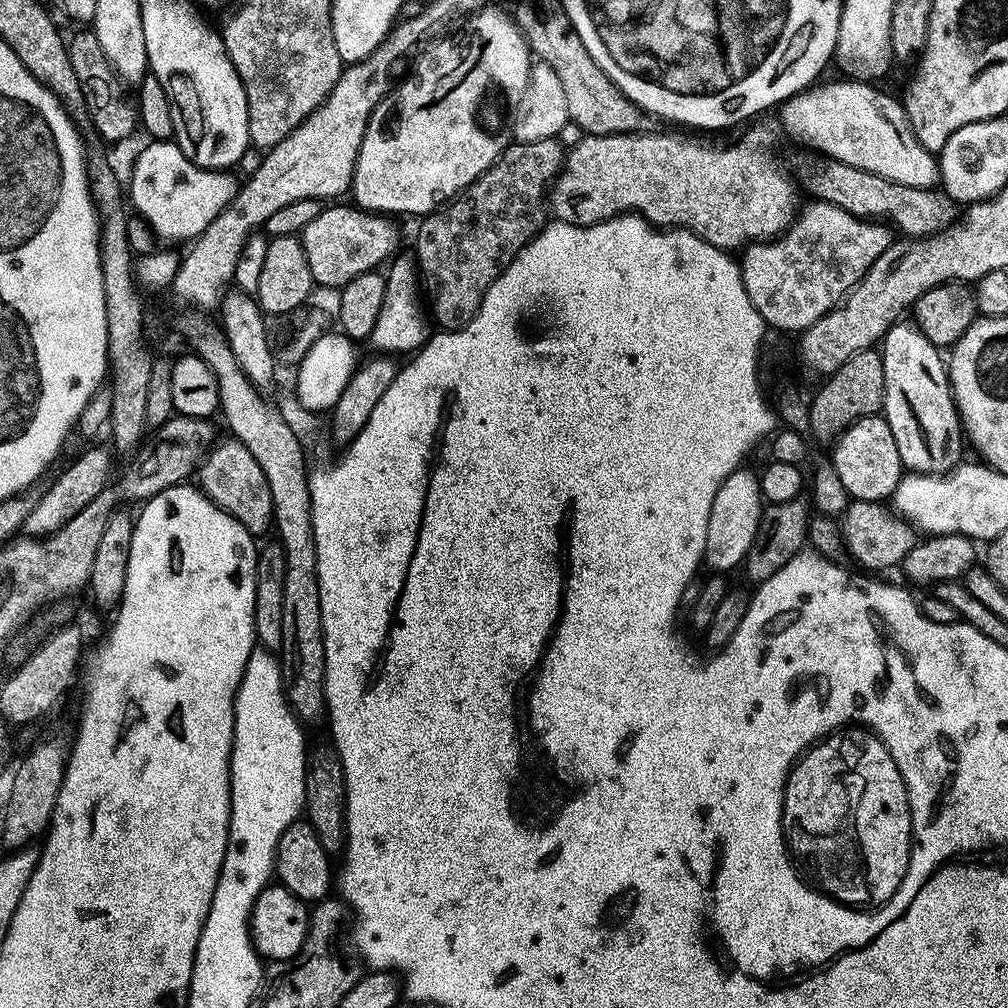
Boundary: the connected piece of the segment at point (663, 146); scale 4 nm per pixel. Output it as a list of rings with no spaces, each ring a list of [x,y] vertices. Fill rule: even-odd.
[[[584,134],[579,143],[570,148],[570,159],[550,188],[552,212],[556,215],[553,217],[559,223],[588,228],[621,214],[639,214],[653,226],[683,228],[715,248],[725,250],[740,250],[753,241],[767,242],[791,225],[801,193],[764,153],[762,141],[744,140],[737,148],[699,148],[696,144],[687,148],[674,136],[640,135]]]

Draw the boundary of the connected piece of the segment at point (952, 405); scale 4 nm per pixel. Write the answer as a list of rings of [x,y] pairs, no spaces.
[[[897,322],[882,337],[882,366],[884,367],[884,406],[882,415],[894,434],[901,465],[912,474],[948,474],[957,467],[962,444],[962,425],[956,402],[952,398],[952,382],[941,349],[930,343],[915,323]]]

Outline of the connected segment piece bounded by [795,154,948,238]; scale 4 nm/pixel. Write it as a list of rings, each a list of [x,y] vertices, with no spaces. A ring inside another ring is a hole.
[[[823,154],[804,155],[808,156],[802,157],[796,164],[795,179],[799,187],[805,193],[808,191],[817,201],[833,204],[861,218],[889,216],[908,238],[935,236],[948,226],[944,220],[944,204],[940,204],[936,196],[928,196],[932,190],[930,188],[895,184],[878,174],[846,166],[846,162],[838,162]]]

